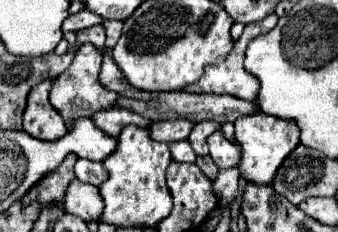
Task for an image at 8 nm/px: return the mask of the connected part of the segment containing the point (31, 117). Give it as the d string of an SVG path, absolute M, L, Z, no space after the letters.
M44 80L42 84L34 86L30 96L28 96L28 106L24 110L24 130L36 138L42 138L42 140L56 140L62 136L62 132L66 132L66 122L62 120L62 116L58 116L58 110L50 104L48 100L48 92L50 92L50 86L52 86L52 80Z

